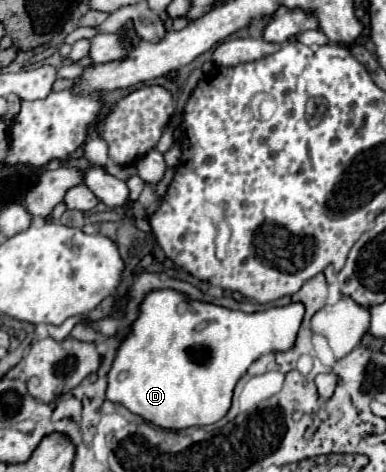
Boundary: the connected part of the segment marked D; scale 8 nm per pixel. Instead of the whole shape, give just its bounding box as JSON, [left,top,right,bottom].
[107,289,305,429]

